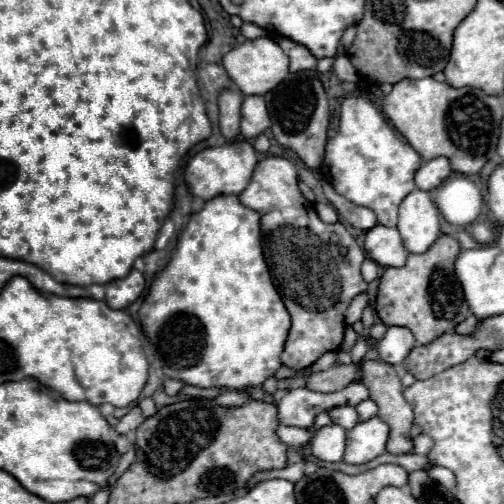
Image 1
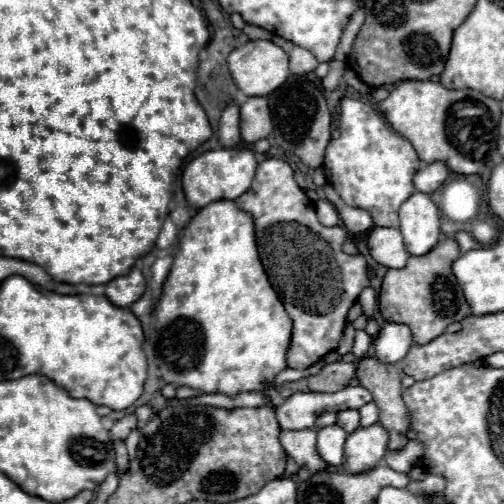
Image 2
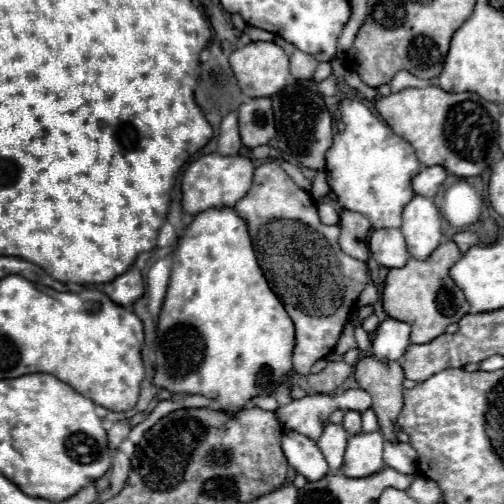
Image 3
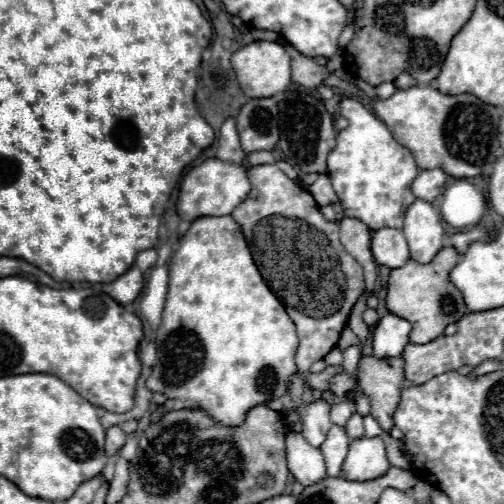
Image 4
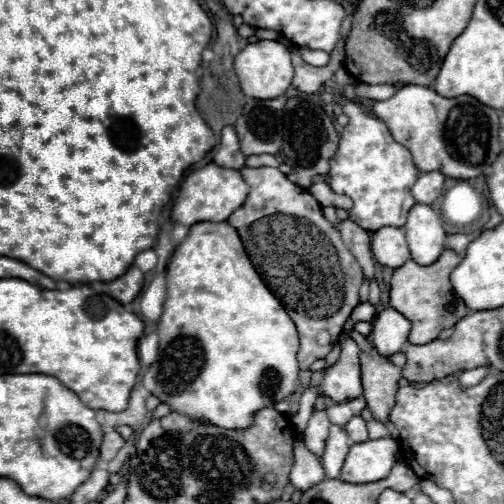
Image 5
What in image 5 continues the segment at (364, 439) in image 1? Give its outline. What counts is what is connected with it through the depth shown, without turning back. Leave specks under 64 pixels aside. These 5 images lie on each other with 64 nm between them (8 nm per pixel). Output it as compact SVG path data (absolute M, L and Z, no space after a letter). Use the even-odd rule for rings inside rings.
M380 438L352 444L344 460L340 478L352 484L382 480L390 474L396 452L398 452L398 440L394 438Z

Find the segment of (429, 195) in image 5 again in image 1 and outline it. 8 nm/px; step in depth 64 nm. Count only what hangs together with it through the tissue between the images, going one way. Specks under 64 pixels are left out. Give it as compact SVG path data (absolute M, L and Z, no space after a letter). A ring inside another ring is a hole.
M438 156L434 160L428 160L426 164L422 164L422 168L416 172L416 186L420 190L434 190L438 188L448 176L450 176L452 168L450 168L450 162L448 158L444 156Z

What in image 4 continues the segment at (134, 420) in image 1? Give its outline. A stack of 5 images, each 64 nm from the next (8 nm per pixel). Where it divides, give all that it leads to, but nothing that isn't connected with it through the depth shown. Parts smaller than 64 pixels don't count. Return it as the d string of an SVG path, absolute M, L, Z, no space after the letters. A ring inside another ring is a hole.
M110 426L106 430L106 454L114 456L122 448L124 440L126 440L126 432L122 430L122 426Z

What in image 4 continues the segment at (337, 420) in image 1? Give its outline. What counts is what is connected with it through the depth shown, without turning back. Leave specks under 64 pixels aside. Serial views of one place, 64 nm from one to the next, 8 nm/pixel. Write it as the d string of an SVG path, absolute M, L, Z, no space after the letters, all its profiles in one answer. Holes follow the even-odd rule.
M352 414L346 422L346 434L356 440L356 438L362 438L364 436L364 426L362 426L362 416L360 414Z

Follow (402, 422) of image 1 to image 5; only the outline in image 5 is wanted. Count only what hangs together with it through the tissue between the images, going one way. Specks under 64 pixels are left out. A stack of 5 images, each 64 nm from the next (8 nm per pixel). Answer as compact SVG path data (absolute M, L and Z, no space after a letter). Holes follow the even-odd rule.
M350 332L350 336L360 346L360 368L362 368L362 396L374 416L380 422L388 422L388 414L394 406L394 396L398 392L398 382L402 378L402 370L394 366L388 358L380 356L372 344L368 344L366 336L358 332Z

